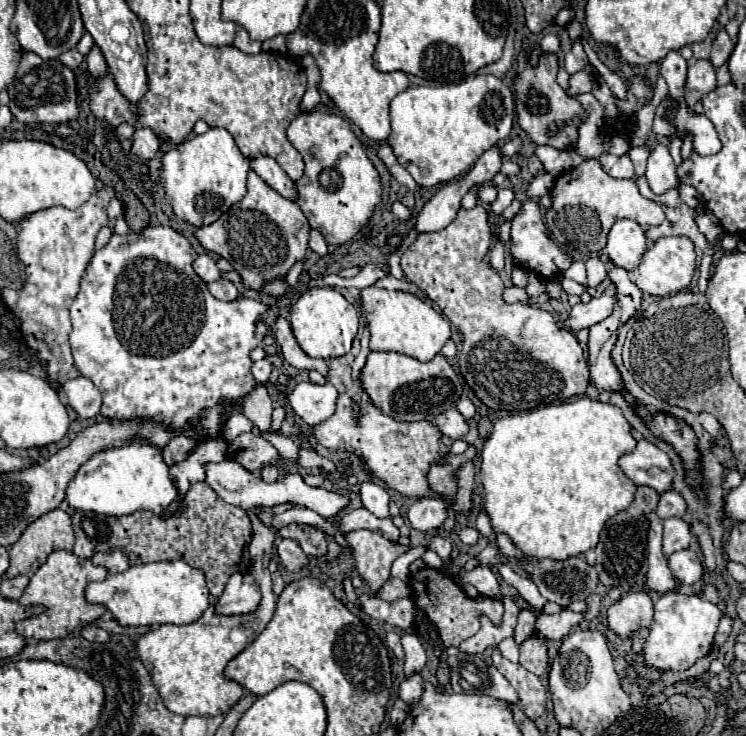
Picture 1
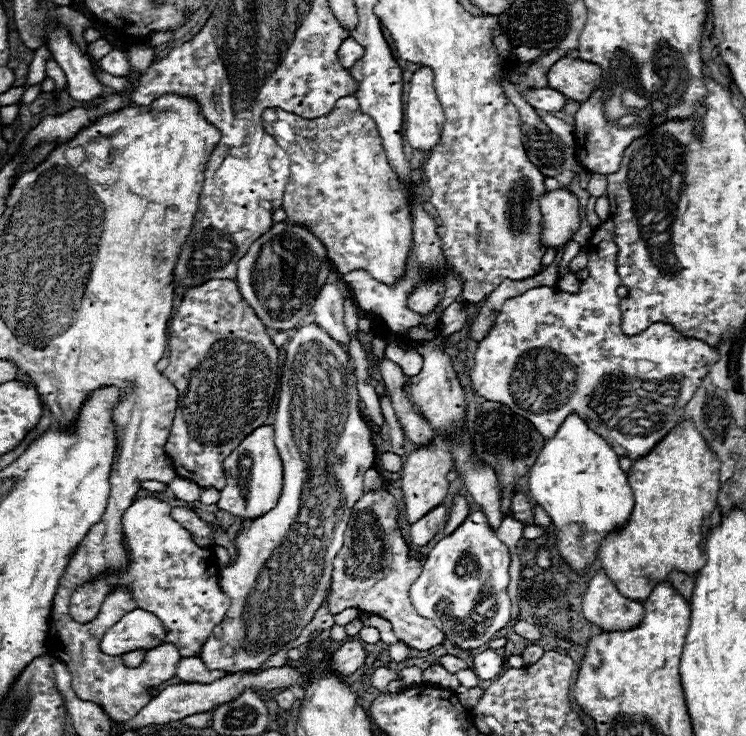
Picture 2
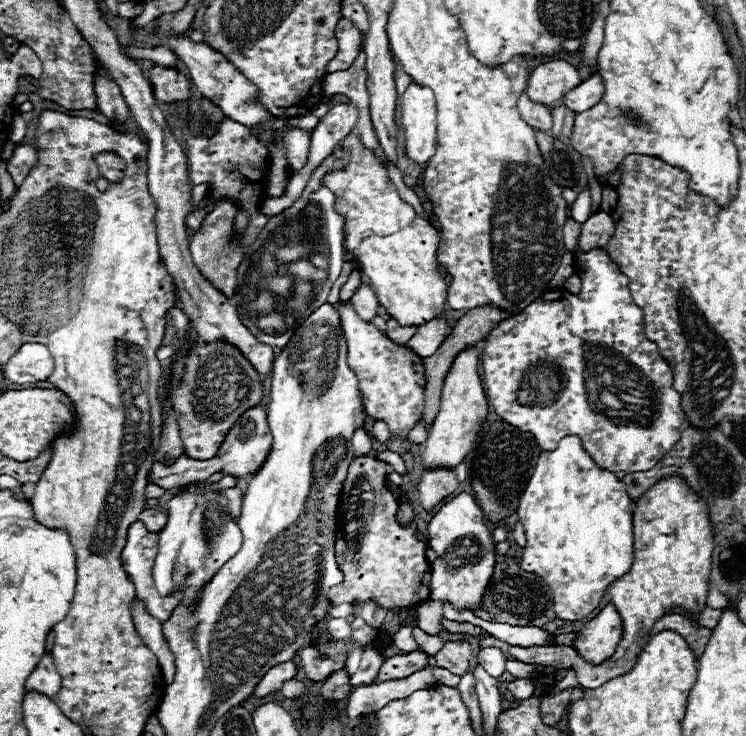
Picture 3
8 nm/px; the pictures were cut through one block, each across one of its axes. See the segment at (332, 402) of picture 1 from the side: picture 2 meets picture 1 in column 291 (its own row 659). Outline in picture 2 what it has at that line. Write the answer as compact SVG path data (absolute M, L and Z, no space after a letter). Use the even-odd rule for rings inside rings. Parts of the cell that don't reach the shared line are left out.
M398 642L398 644L394 644L394 646L388 648L388 654L390 654L390 658L394 662L402 662L402 660L408 658L408 646L404 642Z

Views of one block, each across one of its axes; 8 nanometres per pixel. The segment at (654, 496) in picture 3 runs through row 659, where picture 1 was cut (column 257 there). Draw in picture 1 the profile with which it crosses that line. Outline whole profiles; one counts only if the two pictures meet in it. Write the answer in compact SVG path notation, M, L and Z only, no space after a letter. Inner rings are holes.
M254 508L246 510L246 514L252 522L252 542L248 546L250 556L252 556L252 576L256 578L264 594L258 610L248 616L222 616L222 614L216 614L216 608L212 604L202 614L202 618L198 618L192 624L186 624L186 626L162 624L158 630L152 630L138 640L138 654L144 666L150 670L152 682L158 686L158 692L164 698L166 708L174 714L180 714L180 716L222 714L224 716L242 698L244 688L238 682L224 678L224 668L250 642L254 642L254 638L266 628L266 624L274 616L276 596L272 594L272 582L268 574L268 560L270 560L274 542L278 538L290 538L294 542L300 542L300 546L306 550L310 558L318 558L326 554L326 546L328 546L326 536L318 528L306 526L306 524L288 524L282 530L274 530L260 520Z

